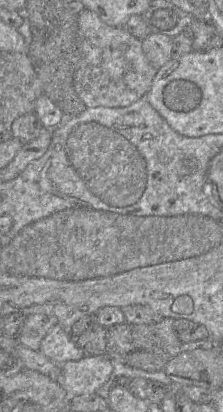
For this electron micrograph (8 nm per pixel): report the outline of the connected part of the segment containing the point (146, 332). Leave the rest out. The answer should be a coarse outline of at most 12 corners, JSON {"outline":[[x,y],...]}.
{"outline":[[175,319],[107,328],[106,355],[147,372],[181,351]]}

